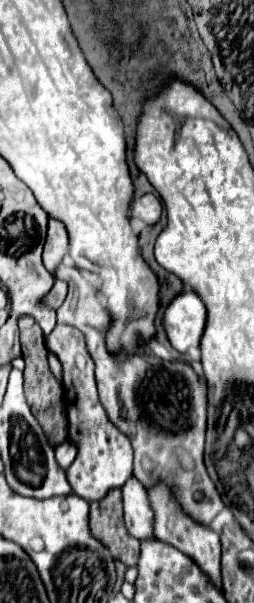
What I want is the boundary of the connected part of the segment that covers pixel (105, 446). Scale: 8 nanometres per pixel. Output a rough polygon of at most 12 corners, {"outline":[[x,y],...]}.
{"outline":[[57,324],[73,492],[101,500],[133,470],[129,438],[97,398],[81,330]]}

